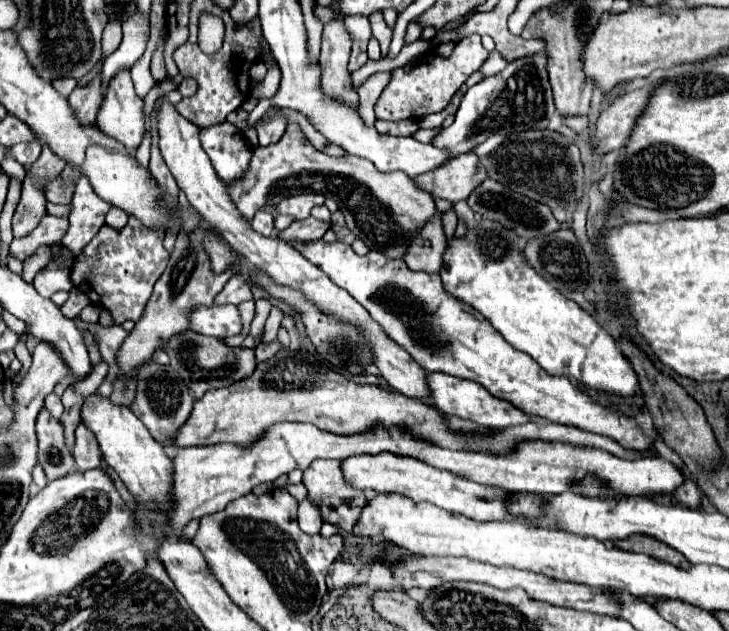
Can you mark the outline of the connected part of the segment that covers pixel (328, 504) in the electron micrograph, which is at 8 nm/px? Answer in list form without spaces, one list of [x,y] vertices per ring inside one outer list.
[[[314,460],[304,470],[302,484],[308,490],[308,498],[320,508],[320,514],[322,514],[324,522],[334,524],[334,526],[338,526],[344,532],[352,532],[352,528],[360,520],[360,512],[364,510],[364,504],[368,504],[368,500],[366,500],[362,490],[358,490],[358,488],[354,490],[344,480],[344,474],[342,474],[342,468],[340,468],[338,460]]]

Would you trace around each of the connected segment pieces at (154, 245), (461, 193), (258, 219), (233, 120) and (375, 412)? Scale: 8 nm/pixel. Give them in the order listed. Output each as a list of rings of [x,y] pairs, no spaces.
[[[130,218],[120,230],[110,226],[100,228],[94,240],[74,260],[74,286],[80,286],[80,290],[94,300],[92,304],[106,308],[112,314],[114,326],[120,326],[126,320],[136,322],[142,316],[148,298],[152,296],[154,282],[168,264],[168,252],[164,250],[162,240],[164,232],[148,230],[136,218]]]
[[[468,152],[432,172],[426,172],[424,176],[416,176],[414,180],[422,190],[454,204],[458,200],[468,200],[474,188],[480,186],[486,178],[488,172],[484,172],[484,166],[476,160],[476,154]]]
[[[262,210],[256,212],[250,222],[252,222],[252,228],[256,232],[260,232],[262,236],[272,236],[272,232],[274,232],[274,218],[268,212],[262,212]]]
[[[238,108],[238,110],[230,112],[226,120],[228,120],[230,124],[238,126],[240,130],[246,130],[246,128],[248,128],[248,112],[246,112],[246,110],[242,110],[242,108]]]
[[[280,350],[272,360],[260,364],[250,378],[236,382],[228,388],[206,392],[200,400],[194,402],[194,410],[188,422],[178,430],[176,446],[206,446],[220,442],[248,446],[256,442],[260,434],[274,422],[310,422],[320,430],[332,434],[360,434],[370,430],[372,424],[386,424],[386,426],[402,424],[410,426],[414,436],[424,436],[426,440],[432,440],[442,448],[498,454],[498,452],[510,452],[510,448],[514,448],[514,444],[520,440],[540,438],[540,440],[558,440],[558,442],[594,446],[620,458],[630,458],[630,460],[638,458],[638,452],[622,448],[612,438],[604,438],[600,434],[544,420],[512,426],[488,438],[456,436],[442,424],[442,414],[432,406],[424,404],[422,400],[414,400],[378,386],[358,384],[348,374],[340,376],[332,368],[320,364],[318,360],[308,360],[308,356],[298,350],[296,352]]]

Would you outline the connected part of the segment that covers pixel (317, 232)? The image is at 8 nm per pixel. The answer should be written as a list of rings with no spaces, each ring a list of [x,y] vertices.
[[[308,216],[304,220],[292,222],[286,230],[278,232],[276,236],[284,242],[288,242],[288,240],[310,242],[310,240],[320,240],[328,228],[332,228],[332,222],[322,222],[322,220],[316,220],[314,216]]]

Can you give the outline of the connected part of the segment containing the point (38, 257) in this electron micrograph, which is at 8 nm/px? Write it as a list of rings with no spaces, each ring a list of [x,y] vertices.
[[[40,246],[28,260],[24,260],[24,272],[22,272],[24,280],[28,280],[28,284],[30,284],[34,280],[34,276],[36,276],[36,272],[42,270],[48,264],[50,258],[52,258],[50,248],[48,246]]]

